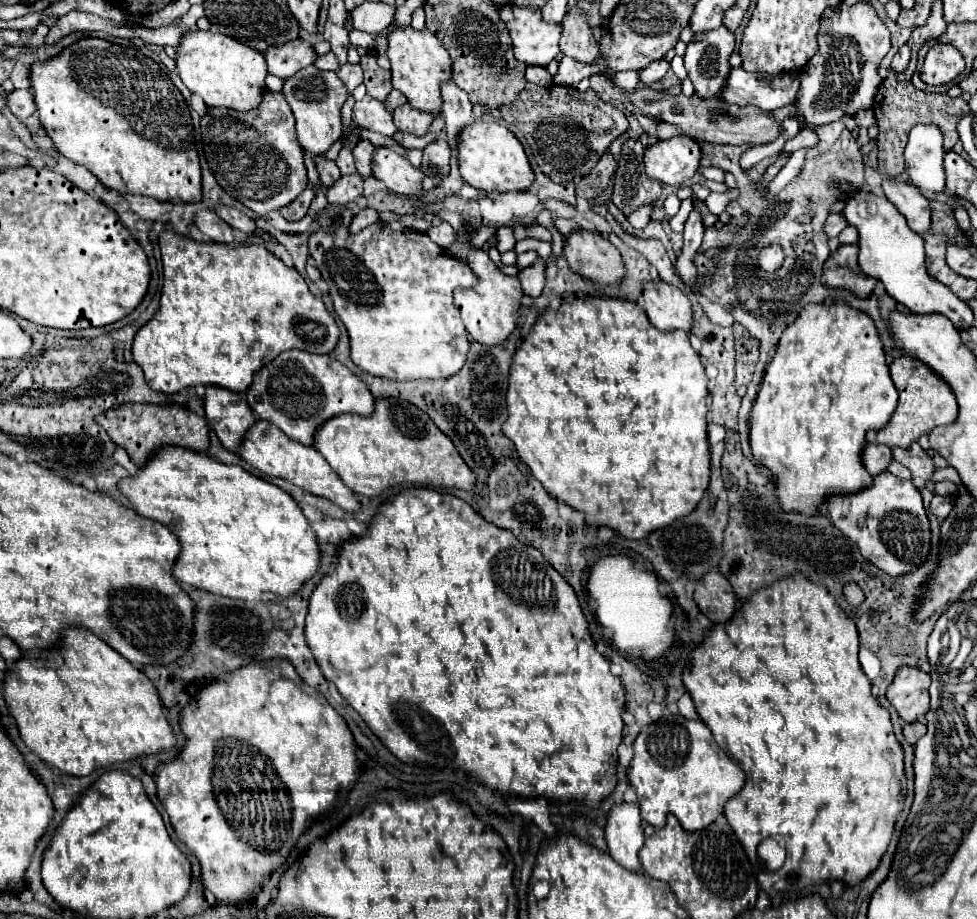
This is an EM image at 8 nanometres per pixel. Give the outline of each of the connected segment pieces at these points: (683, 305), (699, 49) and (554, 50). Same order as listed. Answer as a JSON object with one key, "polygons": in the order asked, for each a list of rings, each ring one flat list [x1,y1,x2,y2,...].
{"polygons":[[[663,281,657,283,645,283,643,291,645,301,645,313,649,321,663,333,669,331,691,331,693,323,693,309,687,295]],[[721,25,715,31,699,33,685,51,685,69,695,85,695,93,715,99,729,75,729,55,735,49,735,35]],[[503,5,499,13,513,39,517,61,547,67,557,57,561,27,545,23,537,7]]]}

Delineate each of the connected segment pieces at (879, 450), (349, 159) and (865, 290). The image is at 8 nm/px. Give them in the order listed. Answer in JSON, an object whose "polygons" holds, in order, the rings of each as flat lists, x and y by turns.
{"polygons":[[[867,443,865,453,863,453,863,463,871,475,879,475,887,471,889,463,893,461,891,447,887,445,877,445,877,443]],[[343,147,343,149,341,149,341,153,339,153,339,157,335,159,335,163,337,163,337,167,341,169,341,173,343,173,343,175,347,175,347,173,355,171,353,155,351,155,351,149,347,149,347,147]],[[843,245,827,259,821,283,829,289,847,289,859,299,867,299,877,285,877,279,871,279,859,271,857,245]]]}

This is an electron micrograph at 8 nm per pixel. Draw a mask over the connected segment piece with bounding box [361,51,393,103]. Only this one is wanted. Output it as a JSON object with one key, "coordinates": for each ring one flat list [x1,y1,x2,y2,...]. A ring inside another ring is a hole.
{"coordinates":[[367,53,361,57,361,67,363,67,363,73,365,73,365,87,367,87,367,93,375,99,379,99,381,103,387,101,389,93,391,93,391,79,389,79,389,71,387,69,381,69,377,63,377,53]]}

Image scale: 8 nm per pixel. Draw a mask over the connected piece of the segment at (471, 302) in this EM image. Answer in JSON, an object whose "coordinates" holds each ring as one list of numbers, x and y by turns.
{"coordinates":[[457,237,457,241,449,247,449,253,457,259,467,261,467,265,479,275,479,283,473,289,461,289,455,293,455,305,461,311,463,323,471,335,473,341,487,345,487,347,495,347,501,345,509,339,509,335,515,331,517,321,519,321,519,309,521,309,521,301,525,297,521,283,517,277,509,277,505,275,487,255,487,251,483,249,471,249,467,243,467,237]]}

